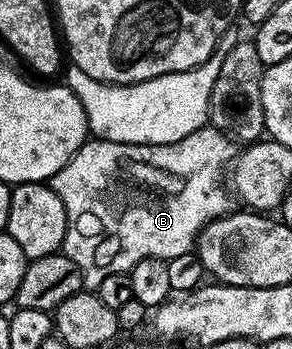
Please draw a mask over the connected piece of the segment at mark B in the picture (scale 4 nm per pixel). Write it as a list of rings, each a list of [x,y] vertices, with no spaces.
[[[205,126],[194,130],[194,134],[186,134],[186,138],[182,138],[176,144],[119,144],[118,142],[110,142],[109,140],[89,139],[78,151],[68,159],[68,164],[62,166],[62,170],[58,170],[58,174],[52,177],[50,187],[56,191],[58,198],[62,198],[62,206],[66,206],[66,218],[68,219],[68,229],[64,235],[63,255],[70,257],[74,262],[74,266],[78,266],[78,270],[84,279],[84,288],[94,290],[102,282],[102,278],[106,278],[106,274],[114,274],[115,272],[131,272],[132,267],[138,262],[142,262],[142,258],[162,258],[169,261],[178,258],[178,254],[186,254],[193,251],[196,247],[196,238],[200,235],[202,229],[207,226],[211,220],[217,220],[219,216],[227,216],[233,207],[234,200],[227,191],[226,193],[220,189],[220,175],[225,175],[226,169],[231,165],[234,159],[233,141],[229,140],[223,132],[217,128]]]

